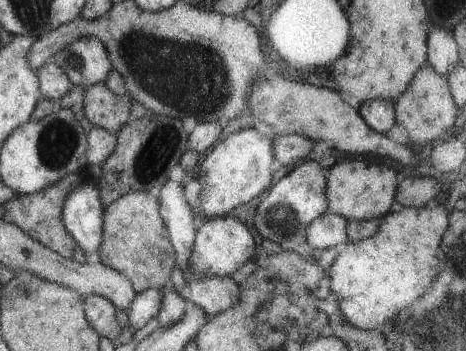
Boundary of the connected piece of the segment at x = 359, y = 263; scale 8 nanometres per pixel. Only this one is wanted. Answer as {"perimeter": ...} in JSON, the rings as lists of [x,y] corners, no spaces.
{"perimeter":[[[439,203],[427,204],[423,207],[403,206],[398,213],[388,213],[382,219],[380,231],[358,243],[345,243],[340,253],[329,268],[330,290],[337,300],[339,313],[353,328],[360,330],[381,329],[388,320],[399,315],[412,301],[416,301],[424,291],[432,285],[438,275],[438,257],[436,251],[441,247],[448,229],[450,217],[446,209]]]}

